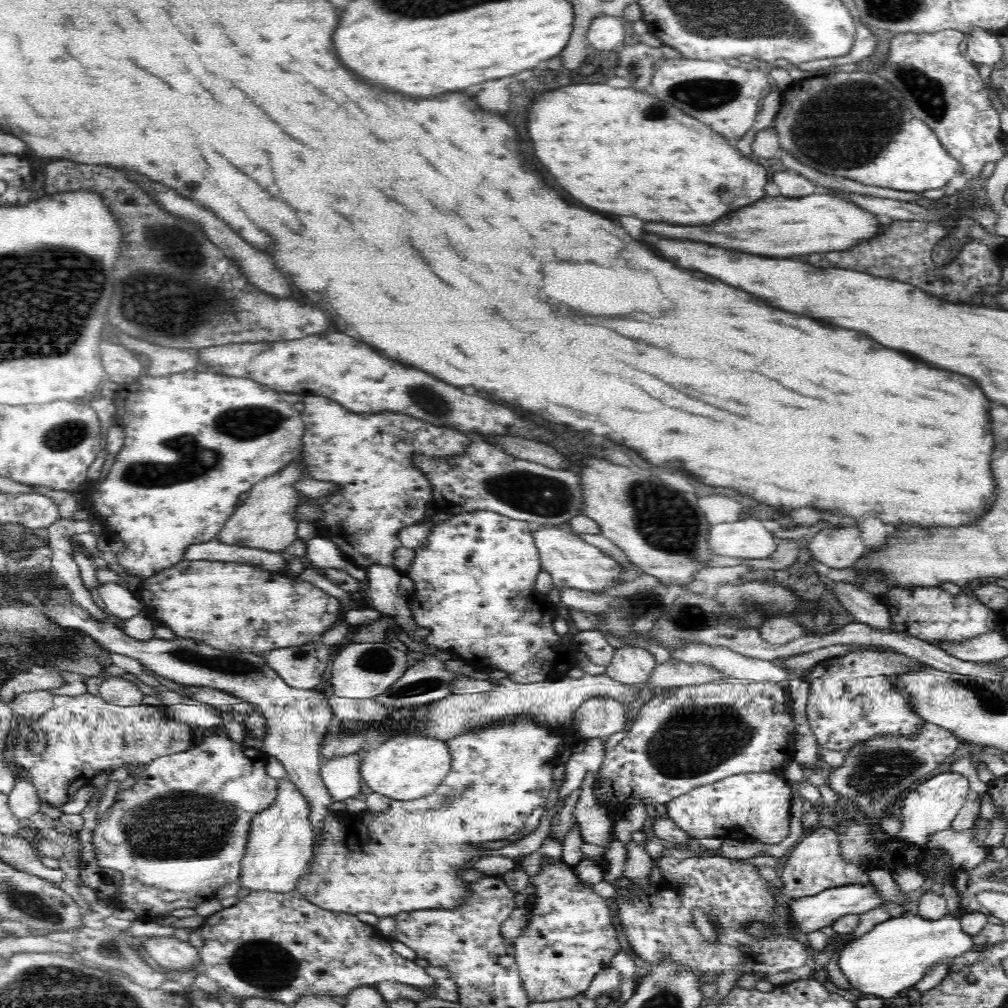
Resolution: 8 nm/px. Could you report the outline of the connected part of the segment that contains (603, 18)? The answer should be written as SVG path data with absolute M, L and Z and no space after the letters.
M600 14L591 20L587 30L587 41L590 48L610 52L622 45L626 38L624 18Z

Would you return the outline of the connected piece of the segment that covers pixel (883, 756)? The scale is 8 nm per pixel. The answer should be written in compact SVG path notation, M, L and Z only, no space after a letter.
M925 721L920 732L910 736L876 736L866 742L858 742L850 750L844 750L846 760L840 768L833 768L826 782L840 795L846 796L868 820L878 821L886 816L888 806L908 794L908 788L926 782L927 774L956 752L958 737L946 728Z

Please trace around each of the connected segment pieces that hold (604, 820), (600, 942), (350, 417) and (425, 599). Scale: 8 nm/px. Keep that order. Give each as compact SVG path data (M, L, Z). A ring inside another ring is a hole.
M588 775L581 784L581 794L577 800L573 810L573 816L576 818L577 825L580 828L583 842L586 844L594 844L594 846L602 846L608 848L610 842L614 840L613 834L613 821L606 815L605 809L593 798L594 792L594 775Z
M541 858L538 866L541 871L529 878L535 886L535 900L529 923L515 940L515 959L529 1002L574 999L590 986L598 972L611 967L612 957L620 952L618 932L612 922L614 914L606 900L590 885L582 885L574 867L562 858L547 862Z
M305 394L303 398L304 410L301 412L300 416L305 424L305 431L303 434L303 451L300 456L303 466L305 466L305 476L306 478L312 478L312 480L324 480L324 482L332 482L332 484L337 484L340 487L339 491L335 493L321 497L321 498L309 498L307 502L300 502L297 506L297 511L293 514L297 522L311 522L315 529L317 530L317 536L331 540L341 551L345 560L354 564L355 567L368 570L371 565L382 565L392 567L394 566L393 555L398 548L402 548L402 541L398 539L398 530L400 528L408 528L412 525L417 525L418 522L422 522L422 518L426 516L426 510L428 510L428 505L434 504L432 490L434 490L434 485L430 483L428 477L422 473L422 469L416 467L412 463L412 458L414 454L423 454L424 456L429 456L430 458L450 458L450 456L458 456L462 452L466 452L472 442L468 435L461 433L460 431L446 428L445 426L434 426L433 424L428 424L427 422L422 422L417 418L412 418L407 414L400 414L399 412L376 412L376 414L356 414L355 412L350 412L346 410L341 404L334 400L330 400L324 396Z
M476 510L458 512L447 521L436 523L422 548L416 548L416 557L404 574L414 582L415 592L408 597L415 624L430 630L424 639L429 645L452 652L476 670L486 670L496 675L508 676L520 684L538 681L555 681L566 677L571 668L578 668L578 648L563 636L558 636L553 624L558 616L554 607L540 610L540 604L530 598L536 592L537 575L541 571L541 561L532 532L535 523L513 520L497 512ZM539 612L546 618L520 618Z

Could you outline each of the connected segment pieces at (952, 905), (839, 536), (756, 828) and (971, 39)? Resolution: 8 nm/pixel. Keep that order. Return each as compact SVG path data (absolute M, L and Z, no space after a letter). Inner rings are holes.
M944 885L943 894L947 898L946 916L940 920L926 920L924 916L906 913L890 917L877 924L868 933L848 942L840 951L838 964L851 984L851 990L858 995L874 995L887 999L914 986L932 966L941 960L964 955L975 948L973 936L966 934L961 927L960 917L952 913L961 911L960 895L952 885Z
M826 526L805 546L821 569L846 569L856 566L866 552L866 544L860 538L860 530Z
M779 773L734 774L714 784L706 784L682 794L666 804L668 816L692 841L714 837L725 840L753 839L778 844L790 834L792 787Z
M975 28L967 34L967 59L977 65L994 66L1002 60L1002 47L995 32Z

